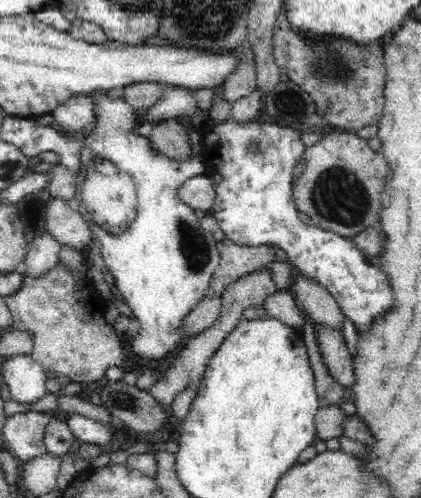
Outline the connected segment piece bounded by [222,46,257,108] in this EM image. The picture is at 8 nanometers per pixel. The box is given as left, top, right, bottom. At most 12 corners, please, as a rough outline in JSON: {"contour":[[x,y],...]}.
{"contour":[[242,47],[238,70],[224,82],[223,100],[234,102],[257,90],[252,49]]}

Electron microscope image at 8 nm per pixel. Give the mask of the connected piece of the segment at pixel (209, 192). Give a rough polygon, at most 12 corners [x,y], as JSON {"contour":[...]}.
{"contour":[[211,173],[193,176],[178,195],[195,210],[216,206]]}

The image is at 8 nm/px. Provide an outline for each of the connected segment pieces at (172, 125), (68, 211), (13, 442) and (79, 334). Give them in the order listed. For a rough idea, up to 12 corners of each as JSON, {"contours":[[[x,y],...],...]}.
{"contours":[[[179,120],[152,130],[155,150],[170,160],[192,158],[188,133]],[[49,198],[46,229],[88,257],[94,239],[74,203]],[[26,411],[1,428],[3,444],[24,463],[46,454],[51,417]],[[59,262],[3,299],[43,370],[126,366],[108,300]]]}

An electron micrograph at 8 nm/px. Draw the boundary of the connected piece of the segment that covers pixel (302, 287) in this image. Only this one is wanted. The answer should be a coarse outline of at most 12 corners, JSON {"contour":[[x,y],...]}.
{"contour":[[302,276],[288,289],[315,326],[343,331],[345,316]]}

